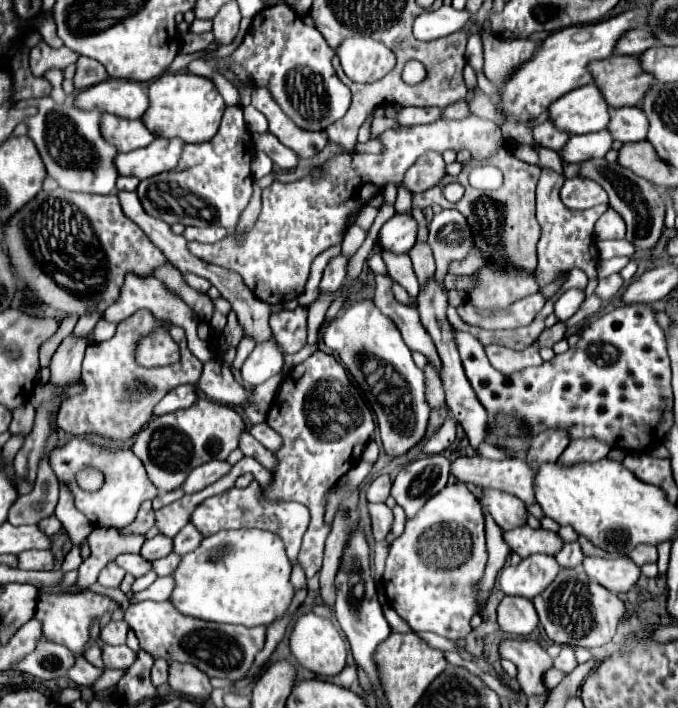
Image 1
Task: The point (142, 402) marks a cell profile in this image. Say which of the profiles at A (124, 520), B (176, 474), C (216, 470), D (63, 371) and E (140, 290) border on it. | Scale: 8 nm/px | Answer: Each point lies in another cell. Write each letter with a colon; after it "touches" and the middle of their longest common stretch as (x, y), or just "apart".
A: touches (79, 436)
B: touches (145, 425)
C: apart
D: touches (83, 359)
E: touches (187, 342)

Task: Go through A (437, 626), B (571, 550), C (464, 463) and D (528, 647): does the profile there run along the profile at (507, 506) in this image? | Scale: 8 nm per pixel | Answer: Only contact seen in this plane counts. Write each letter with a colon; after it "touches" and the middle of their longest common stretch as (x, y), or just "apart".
A: touches (479, 500)
B: apart
C: touches (505, 492)
D: apart

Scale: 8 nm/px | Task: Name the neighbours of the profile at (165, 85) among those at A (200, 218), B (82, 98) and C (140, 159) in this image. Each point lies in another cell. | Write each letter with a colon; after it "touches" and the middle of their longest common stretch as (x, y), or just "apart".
A: touches (214, 134)
B: touches (149, 102)
C: touches (171, 138)

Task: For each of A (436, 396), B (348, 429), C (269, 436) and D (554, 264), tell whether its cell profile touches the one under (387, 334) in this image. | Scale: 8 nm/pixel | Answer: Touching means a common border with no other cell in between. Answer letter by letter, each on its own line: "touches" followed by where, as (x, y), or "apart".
A: touches (425, 389)
B: touches (346, 369)
C: apart
D: apart

